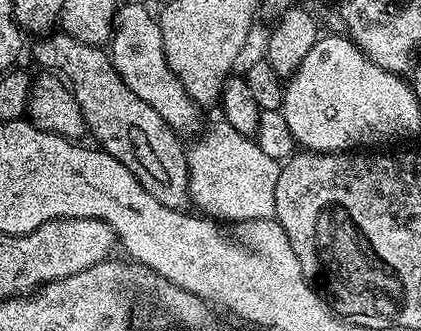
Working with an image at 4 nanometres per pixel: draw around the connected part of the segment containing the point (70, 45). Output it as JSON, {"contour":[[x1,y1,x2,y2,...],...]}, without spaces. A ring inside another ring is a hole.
{"contour":[[61,30,51,31,39,40,42,41,34,48,39,69,54,73,70,88,80,106,80,114,84,118,89,135,94,135,93,143,103,152,112,154,112,158,124,162,124,166,132,170,140,186,144,186,144,190,148,190,148,194,152,194,156,202,169,208,185,209,191,203,190,175,186,161,187,145,182,145,183,137,175,132,172,126,168,126,168,122,164,122,164,118,160,118,160,114,156,114,156,110,152,110,152,106,144,102,144,98,136,98,136,94,132,94,124,78,120,78,109,51,97,44,80,42]]}

